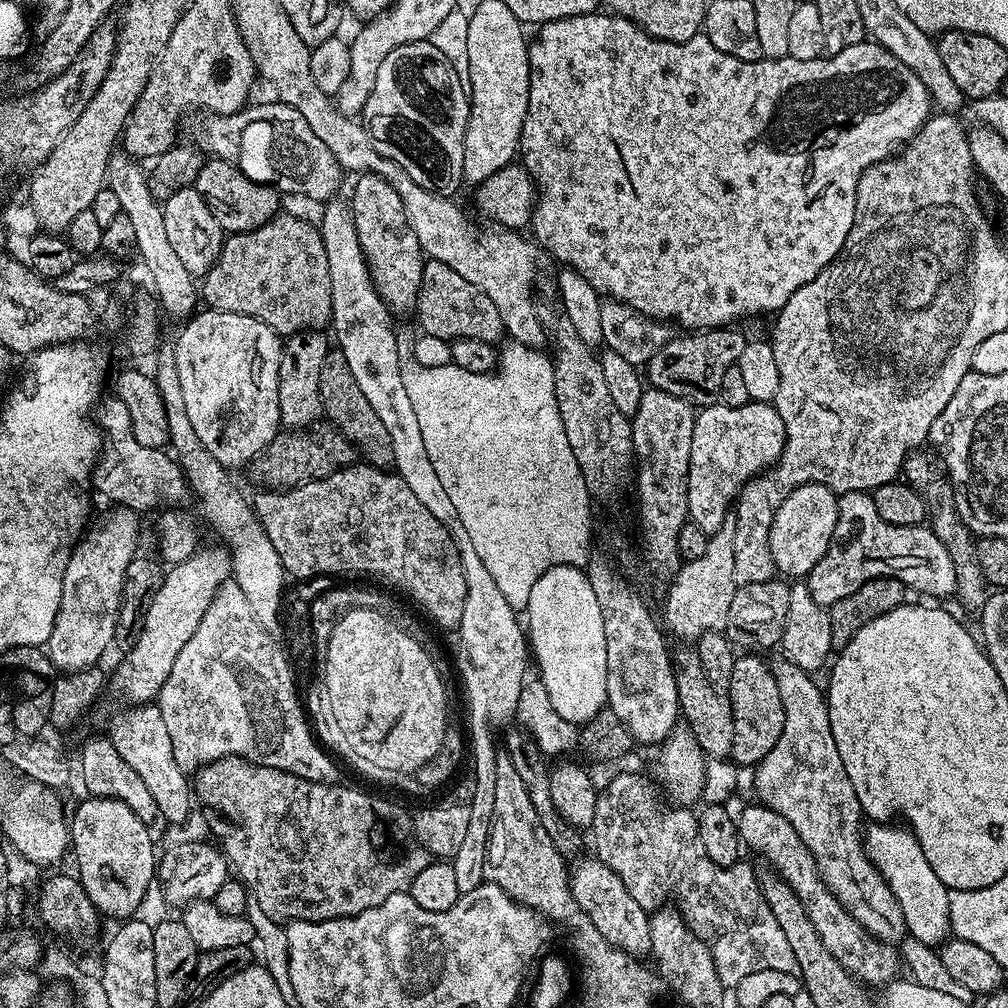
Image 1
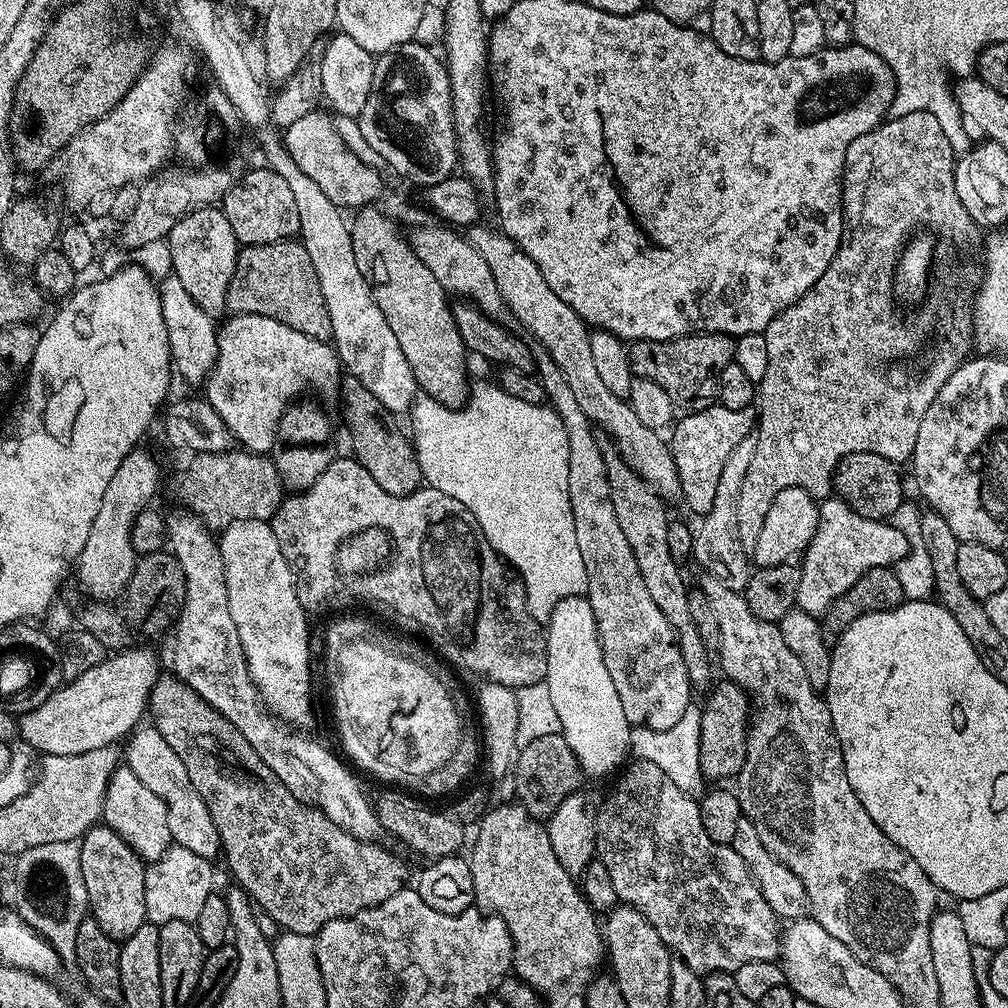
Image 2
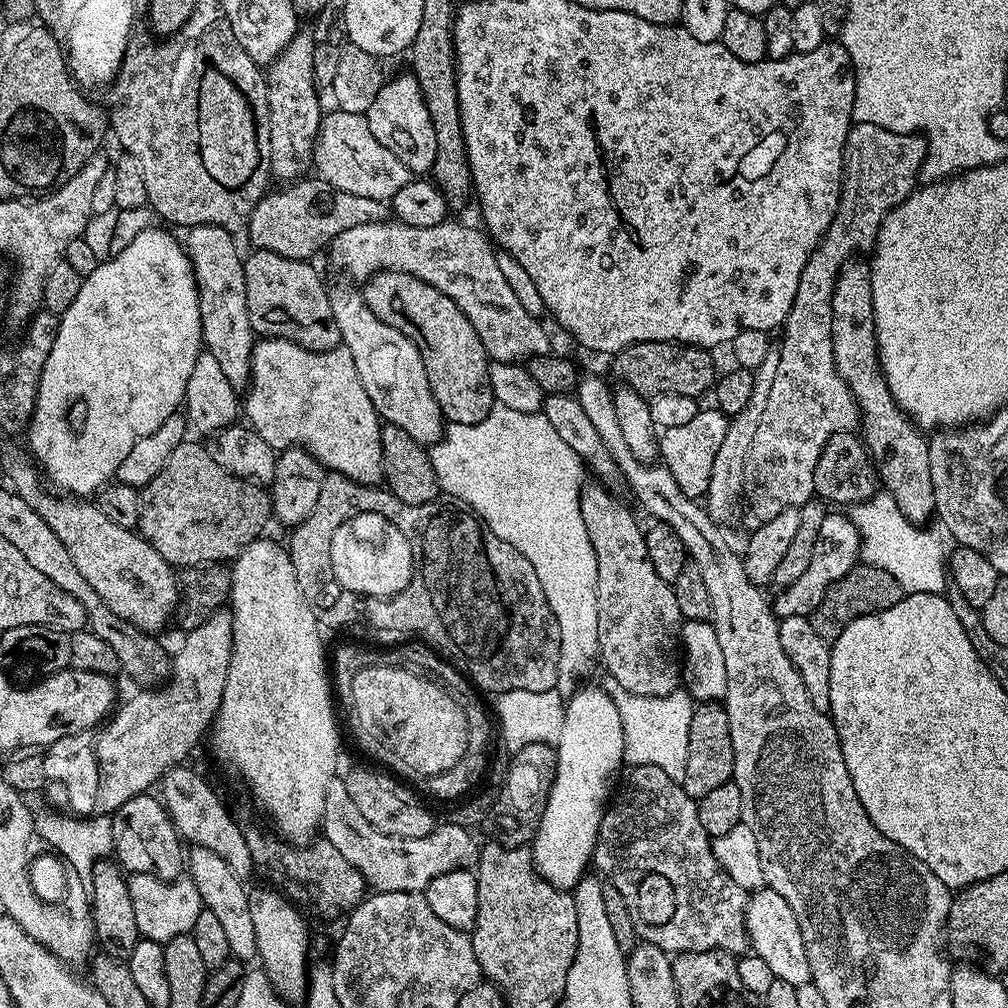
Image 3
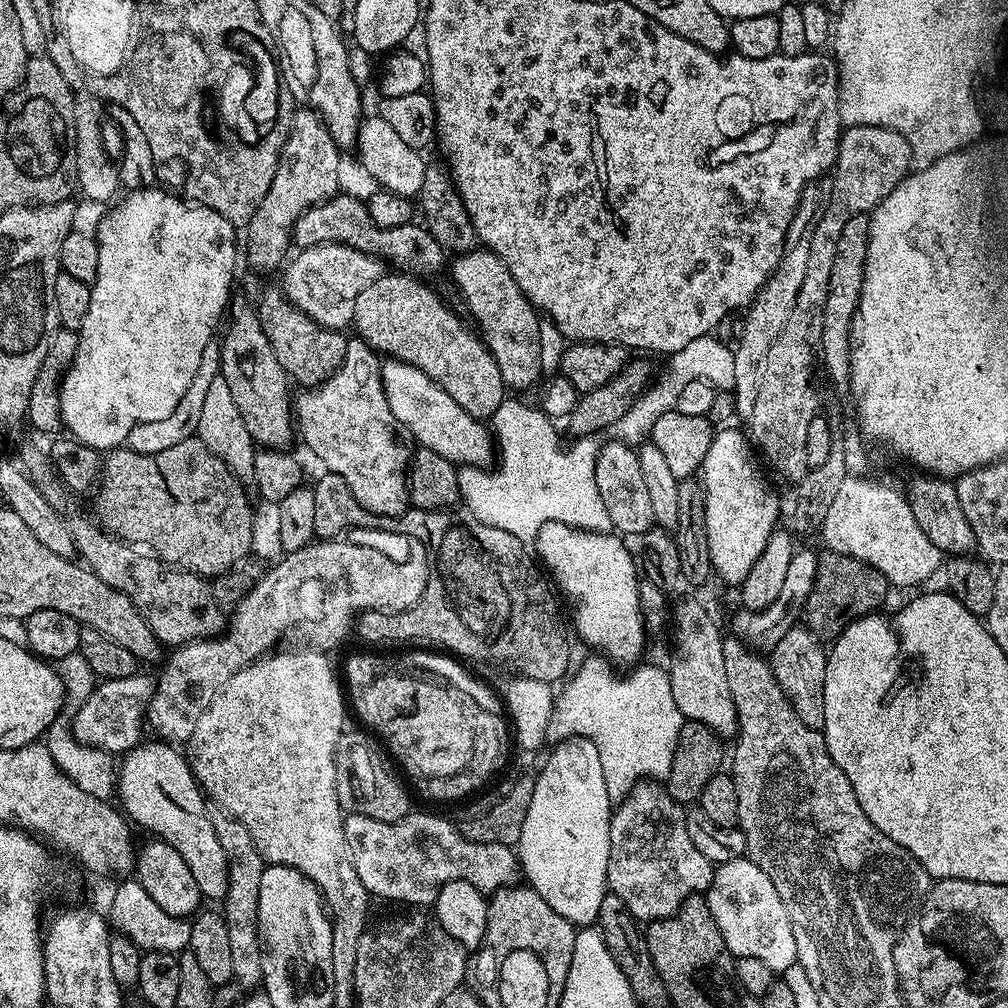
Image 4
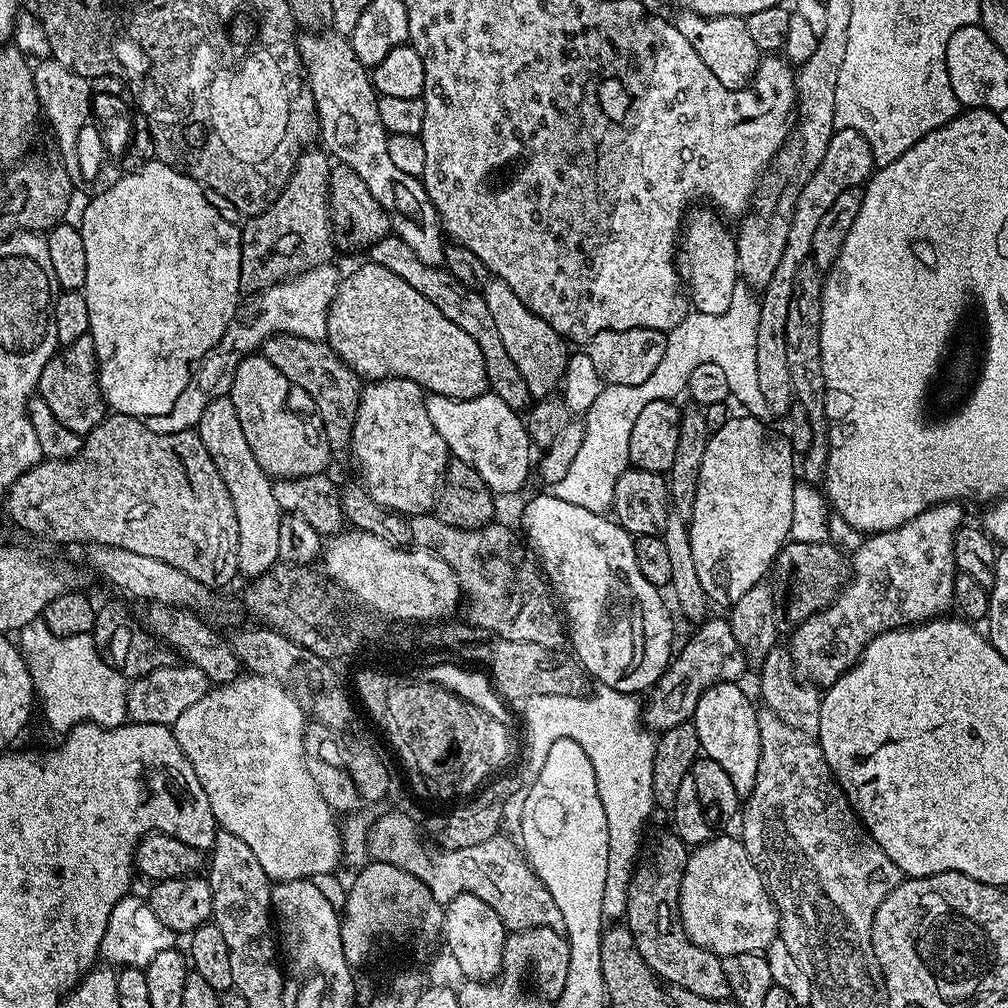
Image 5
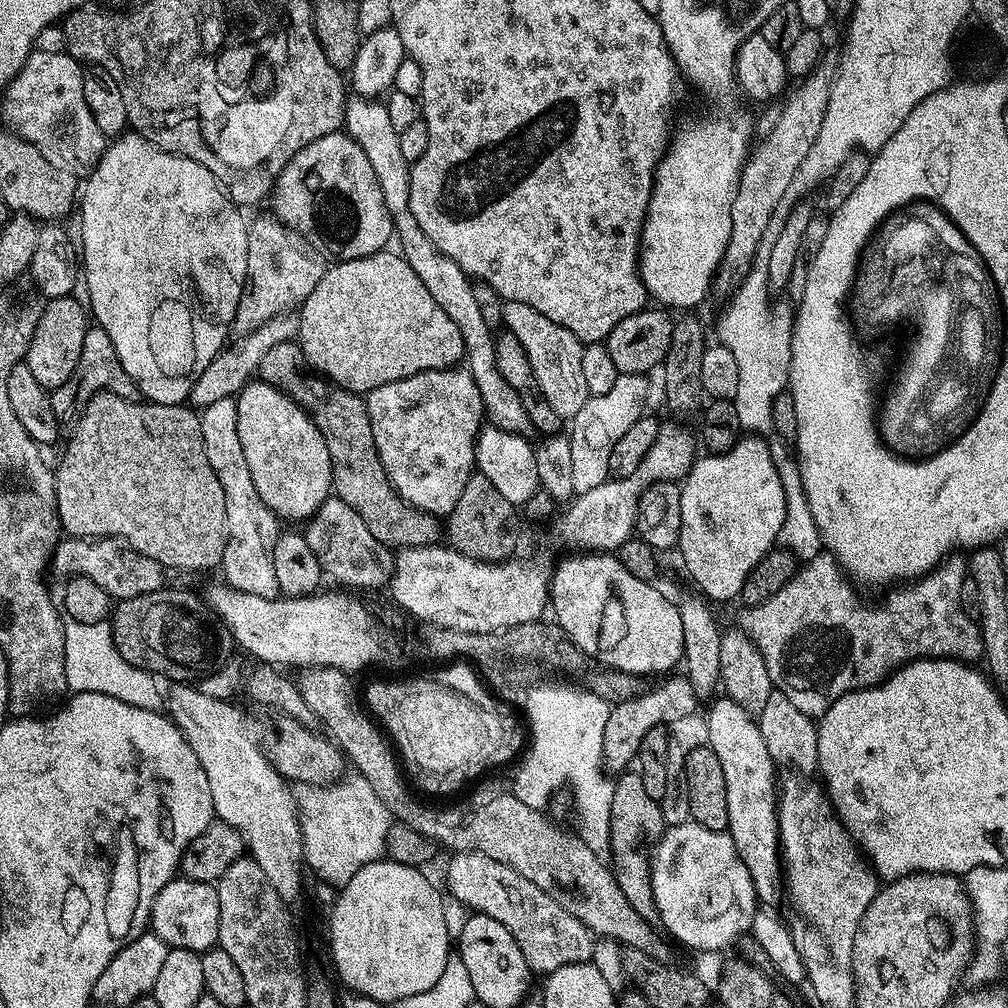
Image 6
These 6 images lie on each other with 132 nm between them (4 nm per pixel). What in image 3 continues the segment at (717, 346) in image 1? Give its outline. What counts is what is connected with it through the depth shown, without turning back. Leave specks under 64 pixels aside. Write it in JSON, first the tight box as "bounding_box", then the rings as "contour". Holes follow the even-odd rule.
{"bounding_box":[615,340,718,398],"contour":[[[651,340],[638,342],[615,353],[616,372],[627,387],[633,388],[638,395],[651,398],[658,394],[686,394],[703,397],[704,391],[711,389],[718,379],[713,353],[697,344],[678,344],[675,340]]]}

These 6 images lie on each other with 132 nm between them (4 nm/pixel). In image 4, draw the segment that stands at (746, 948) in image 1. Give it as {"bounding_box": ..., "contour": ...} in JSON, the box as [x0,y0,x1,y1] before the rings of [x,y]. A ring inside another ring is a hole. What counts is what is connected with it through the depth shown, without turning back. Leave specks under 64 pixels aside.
{"bounding_box":[608,780,714,922],"contour":[[[641,780],[630,790],[625,800],[615,805],[610,822],[610,858],[608,859],[608,888],[628,907],[637,922],[661,920],[673,914],[694,895],[707,893],[712,885],[714,865],[694,846],[690,830],[686,830],[688,817],[685,805],[669,794],[663,783]]]}

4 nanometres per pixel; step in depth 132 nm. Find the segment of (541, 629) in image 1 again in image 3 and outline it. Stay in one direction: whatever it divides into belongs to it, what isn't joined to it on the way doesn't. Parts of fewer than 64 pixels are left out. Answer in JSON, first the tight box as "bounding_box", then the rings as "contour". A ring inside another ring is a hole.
{"bounding_box":[530,687,625,890],"contour":[[[577,687],[567,697],[564,716],[561,738],[554,745],[556,777],[530,851],[537,876],[556,888],[572,890],[593,863],[604,809],[614,792],[612,779],[621,775],[620,764],[625,763],[624,735],[611,695],[600,688]]]}

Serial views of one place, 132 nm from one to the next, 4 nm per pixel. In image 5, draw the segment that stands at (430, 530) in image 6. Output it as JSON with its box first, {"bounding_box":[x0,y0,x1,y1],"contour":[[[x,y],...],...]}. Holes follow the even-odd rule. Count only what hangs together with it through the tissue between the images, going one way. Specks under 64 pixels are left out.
{"bounding_box":[262,336,361,453],"contour":[[[272,336],[264,343],[262,355],[274,362],[293,389],[301,388],[312,399],[315,415],[324,427],[329,449],[333,453],[349,451],[354,418],[360,405],[361,377],[323,340],[301,336]]]}

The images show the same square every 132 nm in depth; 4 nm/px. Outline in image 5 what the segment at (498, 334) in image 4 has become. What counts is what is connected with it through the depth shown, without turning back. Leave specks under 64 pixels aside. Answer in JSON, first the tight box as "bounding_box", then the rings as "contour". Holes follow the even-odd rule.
{"bounding_box":[482,279,570,398],"contour":[[[489,279],[482,291],[486,306],[490,306],[490,315],[498,325],[498,334],[506,346],[506,354],[510,354],[514,366],[518,366],[519,373],[526,380],[526,386],[530,386],[530,394],[534,398],[553,395],[561,387],[570,355],[564,337],[557,334],[550,322],[538,318],[538,314],[528,309],[522,298],[518,298],[518,294],[514,294],[514,290],[510,290],[506,282]]]}

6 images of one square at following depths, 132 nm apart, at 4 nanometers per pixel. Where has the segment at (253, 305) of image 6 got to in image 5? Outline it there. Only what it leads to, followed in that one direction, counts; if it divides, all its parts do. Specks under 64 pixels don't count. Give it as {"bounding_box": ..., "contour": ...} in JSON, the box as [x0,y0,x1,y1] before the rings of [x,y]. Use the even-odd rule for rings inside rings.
{"bounding_box":[240,146,334,293],"contour":[[[316,146],[305,150],[279,198],[265,212],[243,221],[240,229],[240,286],[245,293],[258,293],[271,284],[279,284],[289,276],[333,259],[334,229],[328,214],[328,178],[332,169],[327,151]]]}

